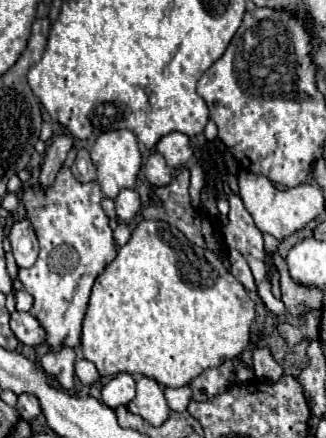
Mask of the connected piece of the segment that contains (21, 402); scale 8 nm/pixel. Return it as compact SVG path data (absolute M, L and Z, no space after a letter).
M22 394L22 396L18 396L18 412L20 412L20 416L26 420L26 422L30 422L30 420L34 420L36 416L40 416L40 404L38 404L38 398L34 398L34 396L30 396L30 394Z

